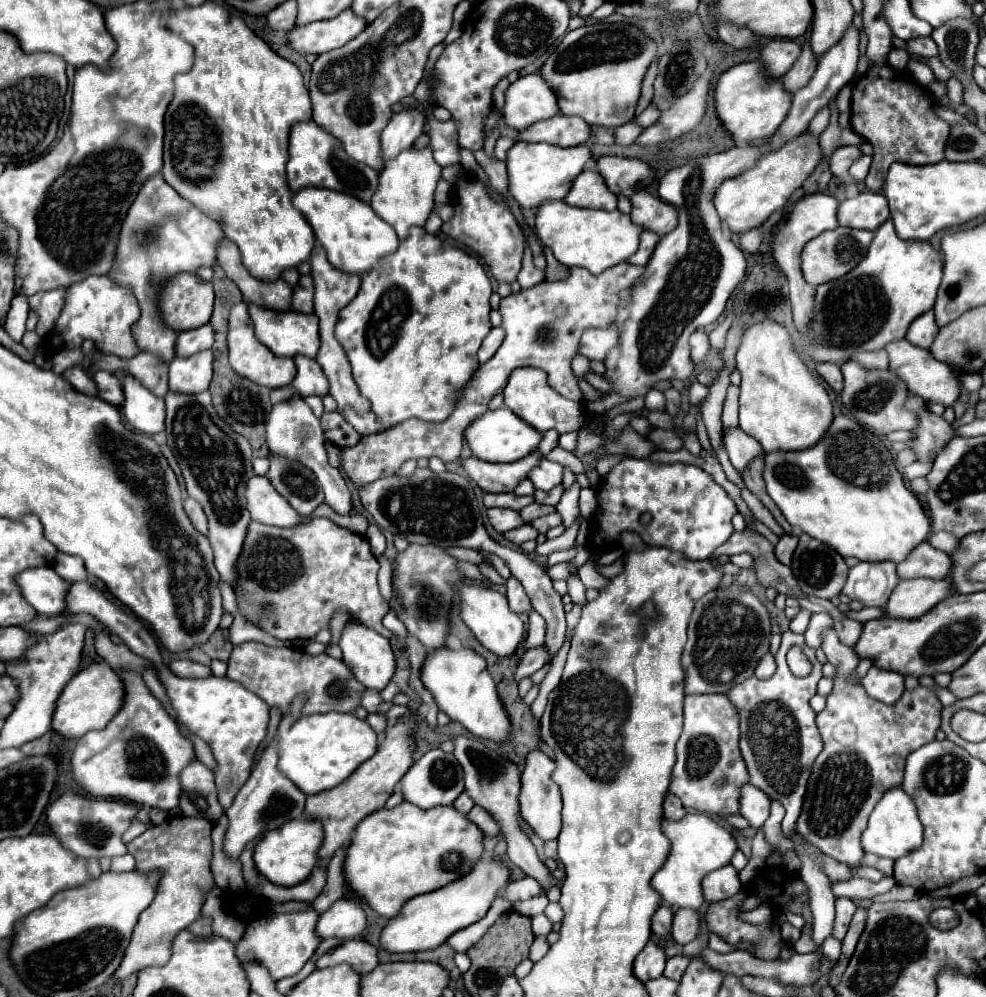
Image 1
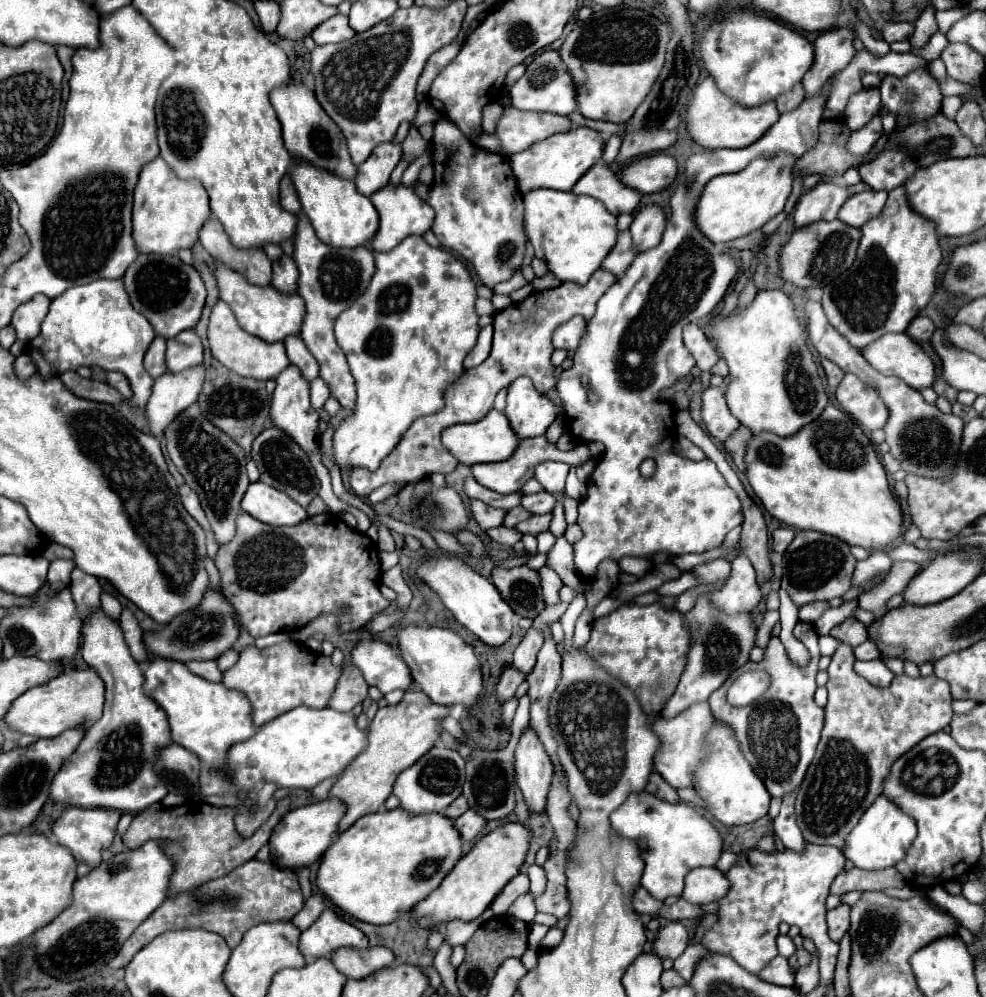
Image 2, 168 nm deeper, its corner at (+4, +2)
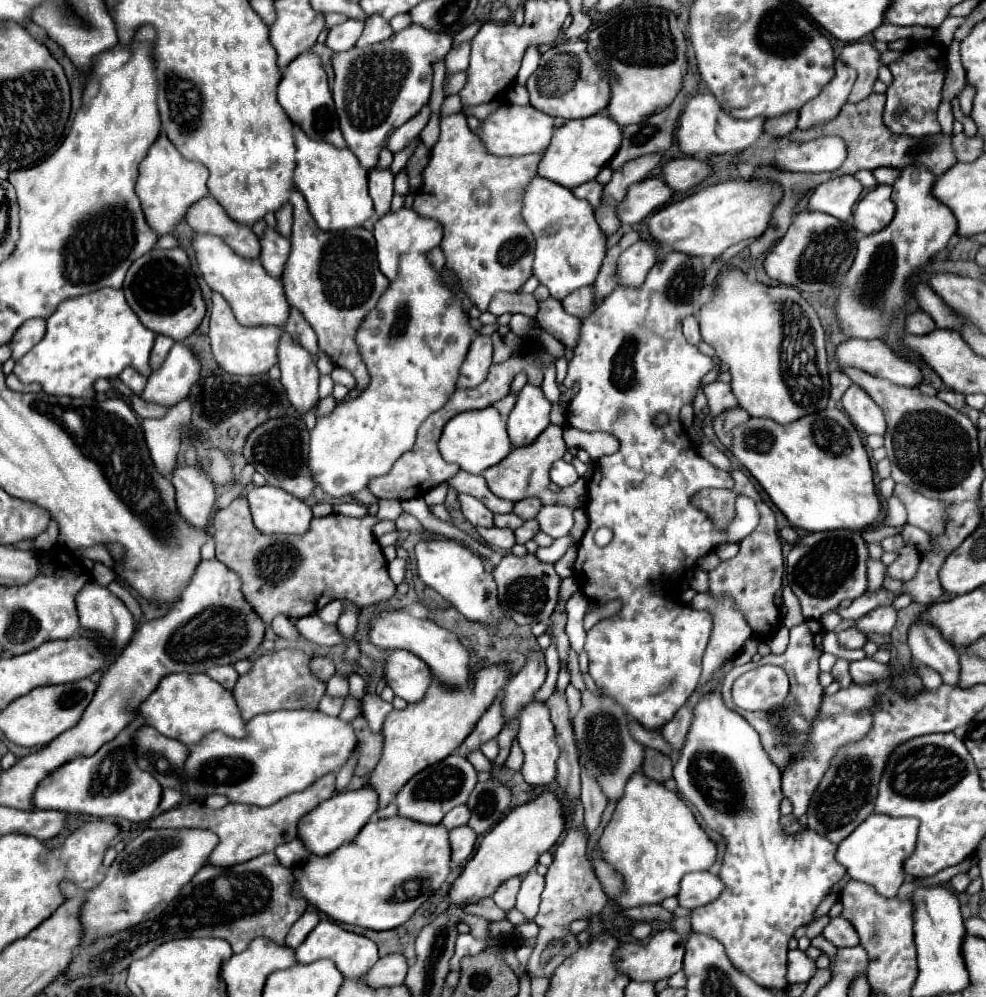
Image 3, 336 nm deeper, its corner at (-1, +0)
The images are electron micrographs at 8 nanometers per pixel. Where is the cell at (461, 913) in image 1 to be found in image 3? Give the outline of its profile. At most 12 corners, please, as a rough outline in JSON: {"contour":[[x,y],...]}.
{"contour":[[545,792],[483,836],[449,902],[477,904],[525,876],[557,842],[561,804]]}

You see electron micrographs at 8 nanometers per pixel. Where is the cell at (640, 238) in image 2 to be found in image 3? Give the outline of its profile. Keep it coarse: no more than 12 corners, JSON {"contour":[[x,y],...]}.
{"contour":[[639,238],[619,256],[619,278],[639,286],[657,262],[657,244]]}

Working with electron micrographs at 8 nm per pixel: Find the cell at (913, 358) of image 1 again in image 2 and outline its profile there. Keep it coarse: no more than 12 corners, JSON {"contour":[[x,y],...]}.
{"contour":[[906,334],[860,352],[916,390],[934,382],[932,358]]}

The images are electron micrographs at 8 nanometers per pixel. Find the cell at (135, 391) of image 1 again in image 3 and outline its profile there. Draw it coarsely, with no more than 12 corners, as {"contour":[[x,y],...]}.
{"contour":[[121,288],[67,298],[13,372],[93,398],[97,378],[149,376],[155,332]]}

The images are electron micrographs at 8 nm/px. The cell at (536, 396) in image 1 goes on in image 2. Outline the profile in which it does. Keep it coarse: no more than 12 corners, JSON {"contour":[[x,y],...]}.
{"contour":[[530,378],[508,386],[518,438],[542,436],[560,414]]}

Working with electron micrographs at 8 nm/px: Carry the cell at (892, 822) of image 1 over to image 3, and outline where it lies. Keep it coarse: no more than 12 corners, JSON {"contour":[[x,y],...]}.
{"contour":[[873,814],[837,850],[853,880],[897,896],[917,818]]}

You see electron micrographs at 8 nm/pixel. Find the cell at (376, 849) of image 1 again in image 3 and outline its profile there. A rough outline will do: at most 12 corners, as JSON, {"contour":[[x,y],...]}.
{"contour":[[393,816],[295,870],[333,920],[393,930],[439,890],[449,830]]}

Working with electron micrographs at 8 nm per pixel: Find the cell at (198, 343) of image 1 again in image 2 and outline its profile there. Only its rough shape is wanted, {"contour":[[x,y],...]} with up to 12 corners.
{"contour":[[194,330],[168,340],[168,374],[202,364],[202,342]]}

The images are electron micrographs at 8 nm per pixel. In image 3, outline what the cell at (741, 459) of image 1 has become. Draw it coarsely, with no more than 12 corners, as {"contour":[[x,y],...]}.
{"contour":[[715,380],[705,386],[711,416],[737,408],[731,386]]}

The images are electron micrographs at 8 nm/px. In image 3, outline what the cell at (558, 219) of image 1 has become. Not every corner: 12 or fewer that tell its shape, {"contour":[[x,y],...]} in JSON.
{"contour":[[535,176],[523,220],[533,276],[563,300],[595,282],[607,236],[593,206]]}

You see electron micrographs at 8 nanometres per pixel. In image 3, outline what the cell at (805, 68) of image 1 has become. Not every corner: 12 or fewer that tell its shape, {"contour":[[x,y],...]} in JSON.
{"contour":[[797,114],[769,118],[765,132],[771,136],[789,136],[797,128]]}

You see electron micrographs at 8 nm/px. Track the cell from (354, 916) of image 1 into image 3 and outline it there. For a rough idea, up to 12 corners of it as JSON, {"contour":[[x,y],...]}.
{"contour":[[321,920],[295,950],[301,964],[335,962],[361,980],[379,960],[373,940]]}

